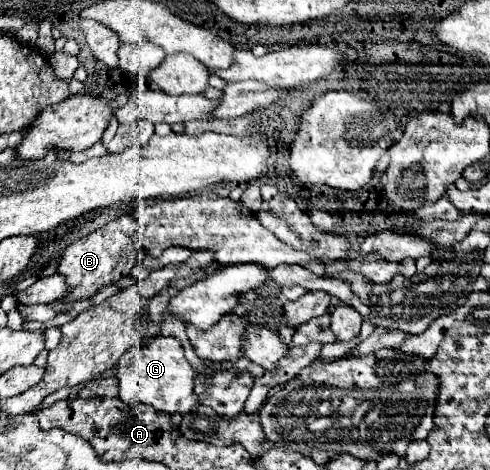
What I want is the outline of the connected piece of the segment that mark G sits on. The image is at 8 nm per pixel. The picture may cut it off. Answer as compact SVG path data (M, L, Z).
M160 335L148 347L130 347L120 357L116 377L120 381L120 399L128 405L148 403L156 411L164 411L168 415L184 415L200 407L200 401L196 401L194 393L194 369L186 361L184 349L174 337Z

